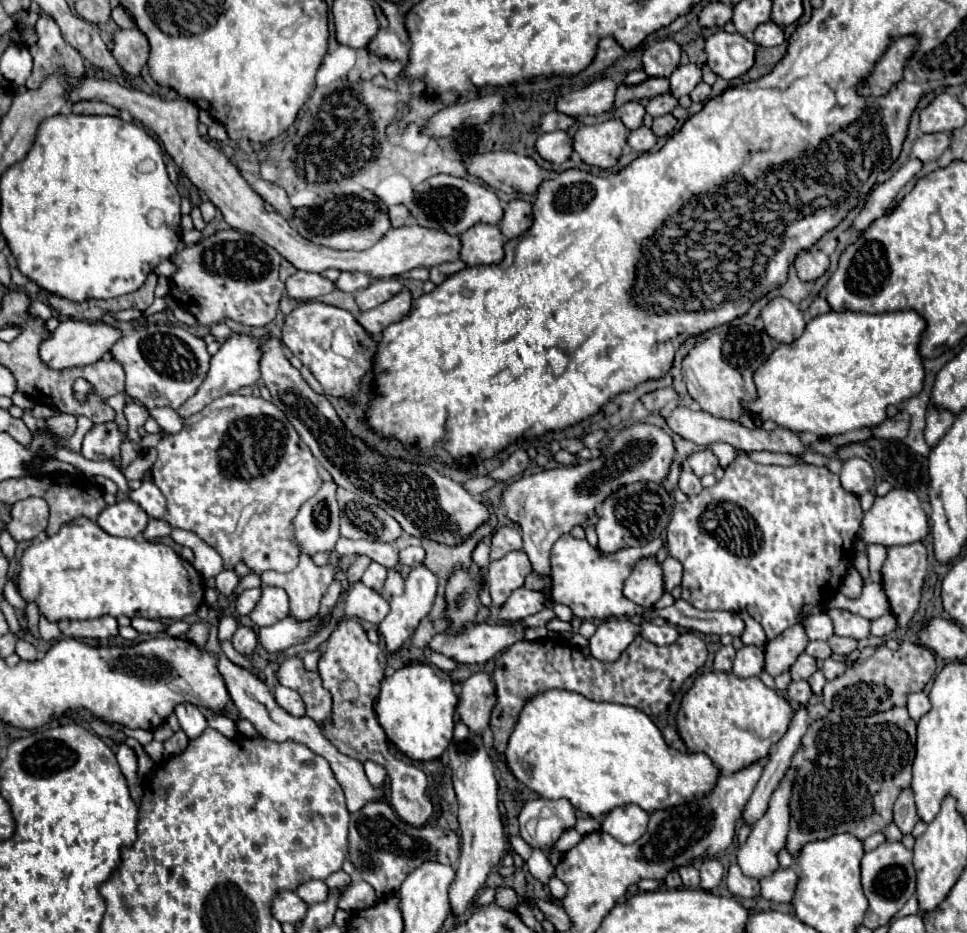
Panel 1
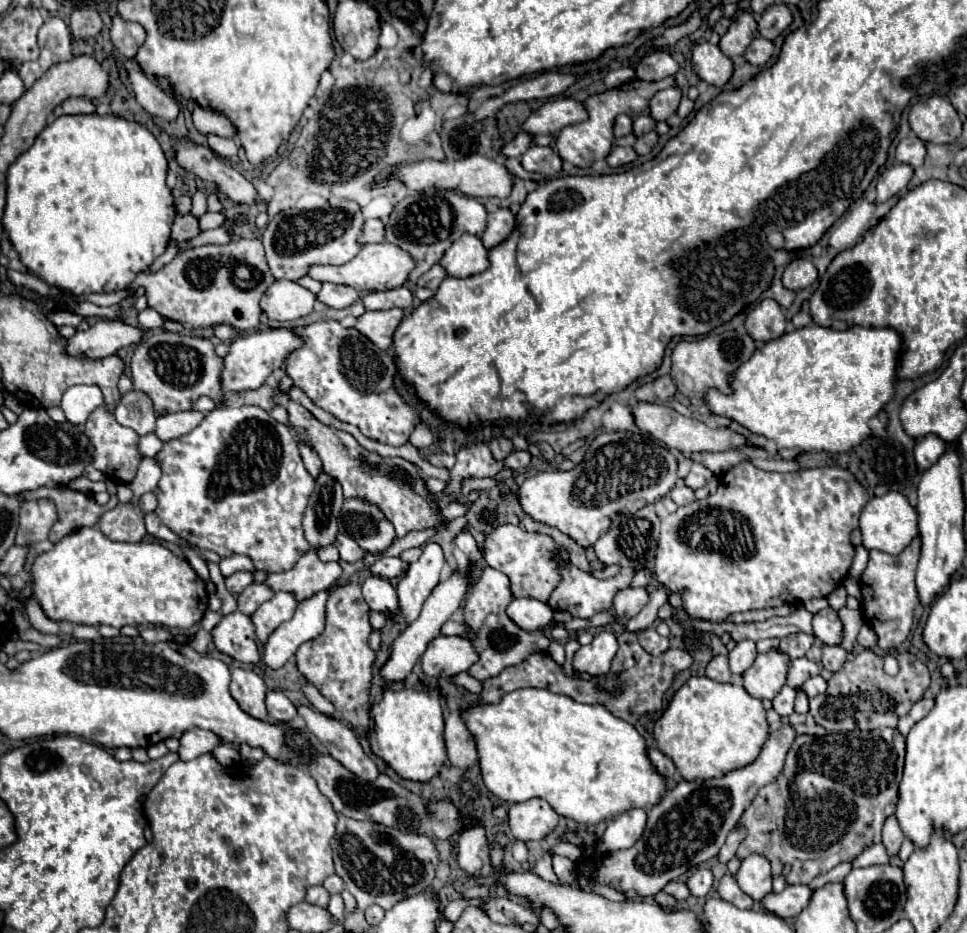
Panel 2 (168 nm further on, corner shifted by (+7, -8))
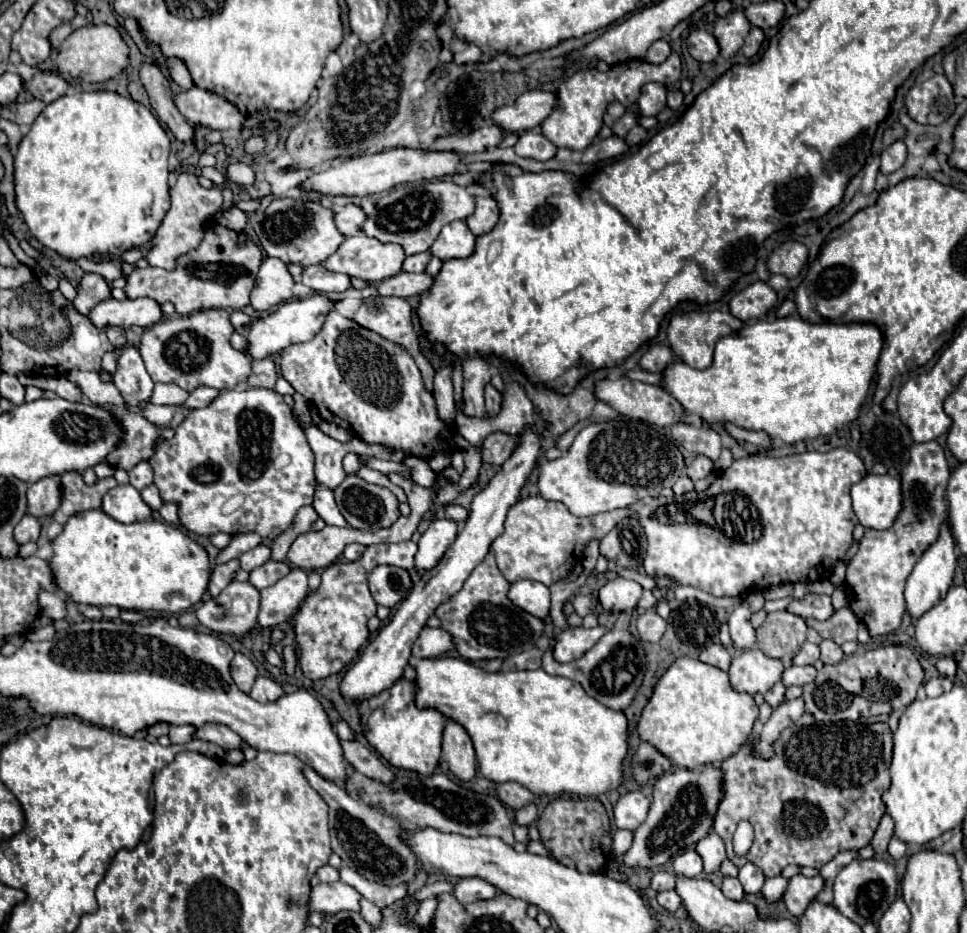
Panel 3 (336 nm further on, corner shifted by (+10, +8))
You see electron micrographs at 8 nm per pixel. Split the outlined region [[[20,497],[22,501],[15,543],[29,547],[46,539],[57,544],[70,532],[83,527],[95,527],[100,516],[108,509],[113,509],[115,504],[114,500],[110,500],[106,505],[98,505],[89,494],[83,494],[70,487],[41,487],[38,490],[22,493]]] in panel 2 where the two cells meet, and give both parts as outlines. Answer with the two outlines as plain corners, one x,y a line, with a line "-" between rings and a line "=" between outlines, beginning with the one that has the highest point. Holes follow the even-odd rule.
41,487
38,490
21,494
21,499
46,498
54,502
57,508
57,521
55,521
49,533
49,540
57,544
64,536
83,527
95,527
98,519
108,509
113,509
114,500
106,505
98,505
89,494
83,494
70,487
48,488
=
46,498
22,500
15,543
30,547
49,539
55,521
57,508
52,500

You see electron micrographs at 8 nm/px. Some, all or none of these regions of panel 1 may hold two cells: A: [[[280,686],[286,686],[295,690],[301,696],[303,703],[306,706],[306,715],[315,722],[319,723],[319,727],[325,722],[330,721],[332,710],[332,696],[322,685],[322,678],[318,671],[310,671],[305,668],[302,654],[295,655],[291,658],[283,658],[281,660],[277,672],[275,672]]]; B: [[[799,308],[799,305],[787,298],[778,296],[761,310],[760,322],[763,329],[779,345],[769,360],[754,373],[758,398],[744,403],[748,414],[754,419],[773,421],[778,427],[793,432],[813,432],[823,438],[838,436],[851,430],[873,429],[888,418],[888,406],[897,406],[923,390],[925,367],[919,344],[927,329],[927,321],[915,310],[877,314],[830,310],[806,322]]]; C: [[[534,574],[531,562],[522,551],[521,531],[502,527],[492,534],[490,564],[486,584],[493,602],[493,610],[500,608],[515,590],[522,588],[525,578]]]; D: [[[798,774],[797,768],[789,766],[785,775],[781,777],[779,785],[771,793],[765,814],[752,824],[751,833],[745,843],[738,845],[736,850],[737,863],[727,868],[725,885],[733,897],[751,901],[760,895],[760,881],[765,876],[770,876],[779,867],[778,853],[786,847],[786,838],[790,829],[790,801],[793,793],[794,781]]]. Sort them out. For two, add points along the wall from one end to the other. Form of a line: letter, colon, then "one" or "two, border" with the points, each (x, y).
A: one
B: two, border (808, 322), (799, 336), (789, 343), (779, 344)
C: two, border (521, 550), (508, 551), (497, 559), (490, 561)
D: two, border (736, 863), (746, 875), (755, 877), (759, 881)

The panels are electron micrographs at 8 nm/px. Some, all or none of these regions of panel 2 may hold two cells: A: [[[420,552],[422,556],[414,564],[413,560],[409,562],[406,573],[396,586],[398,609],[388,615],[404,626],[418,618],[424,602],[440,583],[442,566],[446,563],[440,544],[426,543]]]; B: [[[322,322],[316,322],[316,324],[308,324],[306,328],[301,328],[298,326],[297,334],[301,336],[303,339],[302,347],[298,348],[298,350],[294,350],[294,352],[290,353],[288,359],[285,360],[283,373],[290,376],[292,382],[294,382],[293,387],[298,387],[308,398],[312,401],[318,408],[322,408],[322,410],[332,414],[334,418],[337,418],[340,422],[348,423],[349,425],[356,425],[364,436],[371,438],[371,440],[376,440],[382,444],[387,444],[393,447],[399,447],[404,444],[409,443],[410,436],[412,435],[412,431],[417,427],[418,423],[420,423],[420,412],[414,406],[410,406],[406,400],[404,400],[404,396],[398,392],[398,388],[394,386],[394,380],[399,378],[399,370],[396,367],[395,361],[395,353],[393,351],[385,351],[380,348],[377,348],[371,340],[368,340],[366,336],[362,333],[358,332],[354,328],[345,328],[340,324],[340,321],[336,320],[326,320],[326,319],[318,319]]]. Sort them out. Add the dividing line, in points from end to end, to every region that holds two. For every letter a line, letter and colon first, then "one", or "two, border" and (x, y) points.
A: one
B: one

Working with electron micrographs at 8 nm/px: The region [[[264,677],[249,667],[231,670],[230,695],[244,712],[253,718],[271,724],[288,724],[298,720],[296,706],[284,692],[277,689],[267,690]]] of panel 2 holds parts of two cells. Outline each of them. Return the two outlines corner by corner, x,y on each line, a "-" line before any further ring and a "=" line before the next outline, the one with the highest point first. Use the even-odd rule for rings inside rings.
249,667
236,668
231,670
231,684
229,684
230,695
244,712
253,718
280,724
268,716
265,704
267,685
264,677
256,674
=
281,690
267,691
265,704
268,716
275,722
292,725
290,722
299,718
296,706

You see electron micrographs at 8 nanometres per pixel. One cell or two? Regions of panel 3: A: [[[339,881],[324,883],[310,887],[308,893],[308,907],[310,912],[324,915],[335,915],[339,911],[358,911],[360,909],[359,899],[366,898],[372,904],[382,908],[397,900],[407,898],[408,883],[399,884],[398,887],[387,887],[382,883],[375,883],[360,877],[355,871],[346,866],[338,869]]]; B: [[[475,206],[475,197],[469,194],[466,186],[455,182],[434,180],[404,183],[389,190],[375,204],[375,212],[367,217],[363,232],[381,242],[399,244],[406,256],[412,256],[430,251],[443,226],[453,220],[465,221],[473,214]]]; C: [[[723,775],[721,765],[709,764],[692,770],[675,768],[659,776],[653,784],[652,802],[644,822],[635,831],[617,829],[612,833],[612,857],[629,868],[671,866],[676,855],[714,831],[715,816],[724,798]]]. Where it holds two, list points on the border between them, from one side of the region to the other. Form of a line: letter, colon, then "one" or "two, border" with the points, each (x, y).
A: two, border (339, 881), (350, 884), (362, 897)
B: one
C: two, border (633, 831), (630, 845), (620, 860)

